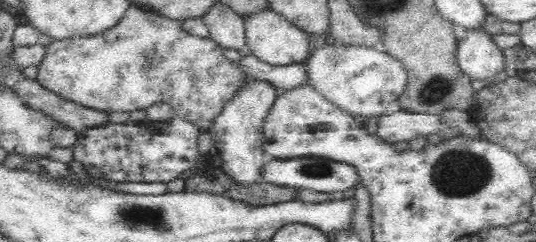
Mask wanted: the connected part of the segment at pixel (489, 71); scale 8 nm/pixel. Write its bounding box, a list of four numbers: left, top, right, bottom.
[456,30,505,84]

